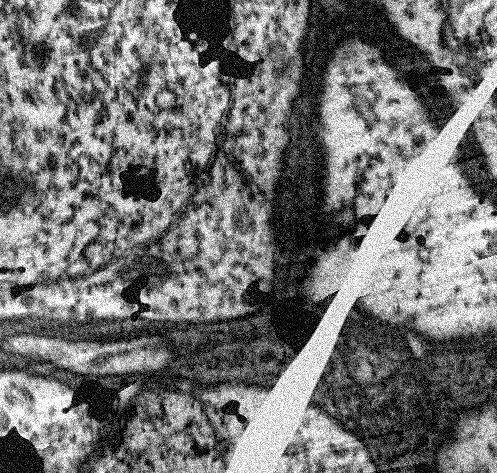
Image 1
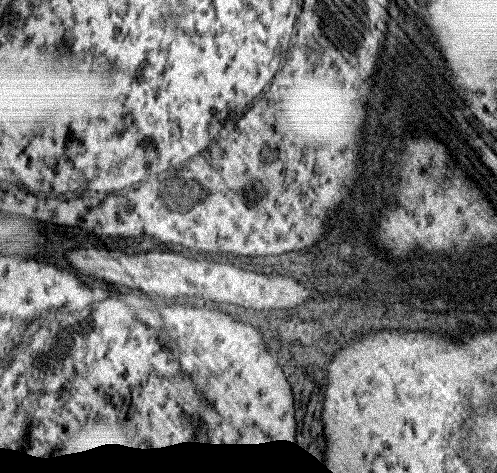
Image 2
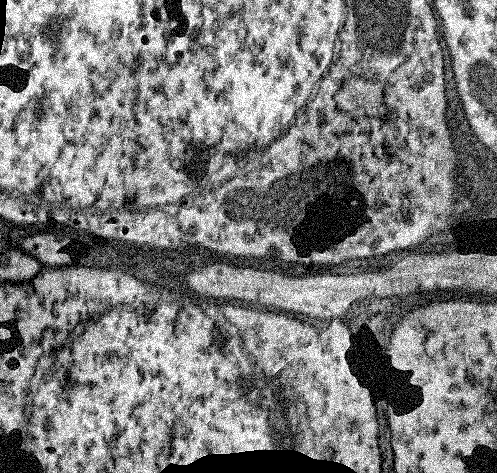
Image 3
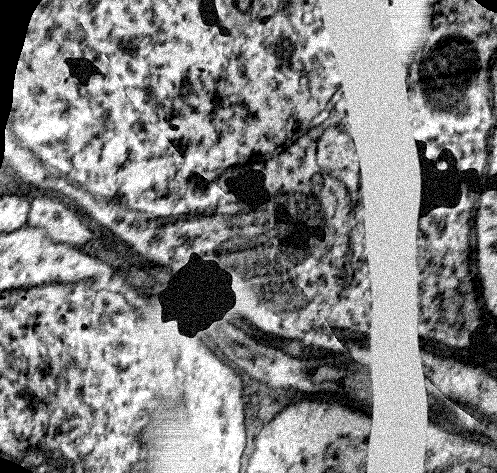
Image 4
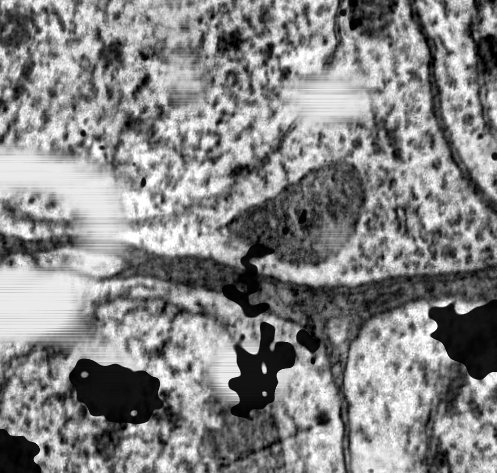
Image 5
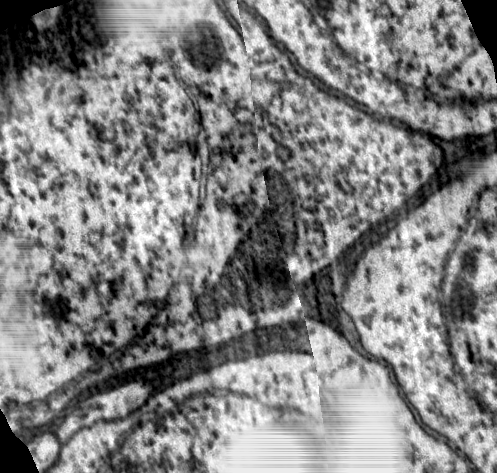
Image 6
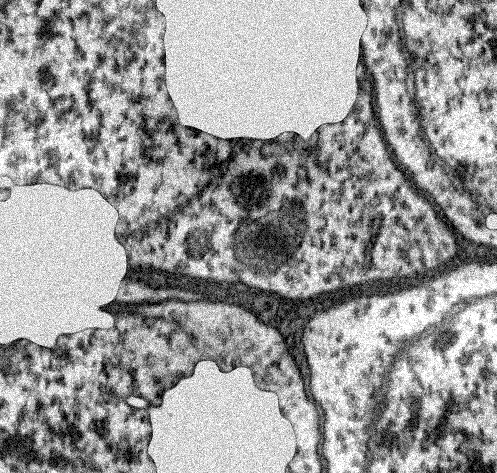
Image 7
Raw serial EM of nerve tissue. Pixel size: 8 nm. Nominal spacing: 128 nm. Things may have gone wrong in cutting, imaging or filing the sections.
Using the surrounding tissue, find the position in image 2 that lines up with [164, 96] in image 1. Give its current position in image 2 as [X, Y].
[219, 24]

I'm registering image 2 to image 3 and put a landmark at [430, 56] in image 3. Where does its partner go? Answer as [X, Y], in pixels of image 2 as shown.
[386, 53]

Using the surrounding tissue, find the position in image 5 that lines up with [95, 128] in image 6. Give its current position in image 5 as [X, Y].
[234, 15]

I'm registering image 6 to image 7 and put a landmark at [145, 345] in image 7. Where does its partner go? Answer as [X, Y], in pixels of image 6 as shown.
[202, 422]

